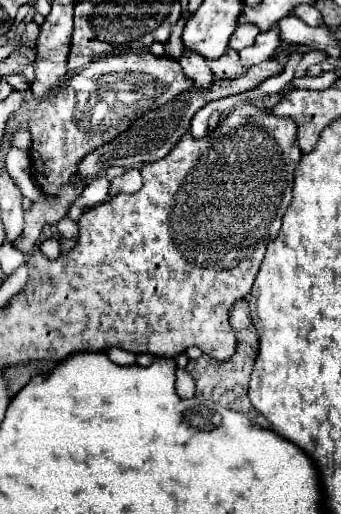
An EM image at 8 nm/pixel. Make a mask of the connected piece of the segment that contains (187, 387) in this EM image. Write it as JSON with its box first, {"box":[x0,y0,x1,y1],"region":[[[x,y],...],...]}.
{"box":[176,370,196,398],"region":[[[176,370],[176,392],[182,396],[182,398],[192,398],[194,396],[194,390],[196,390],[196,384],[194,384],[194,378],[186,372],[186,370]]]}

